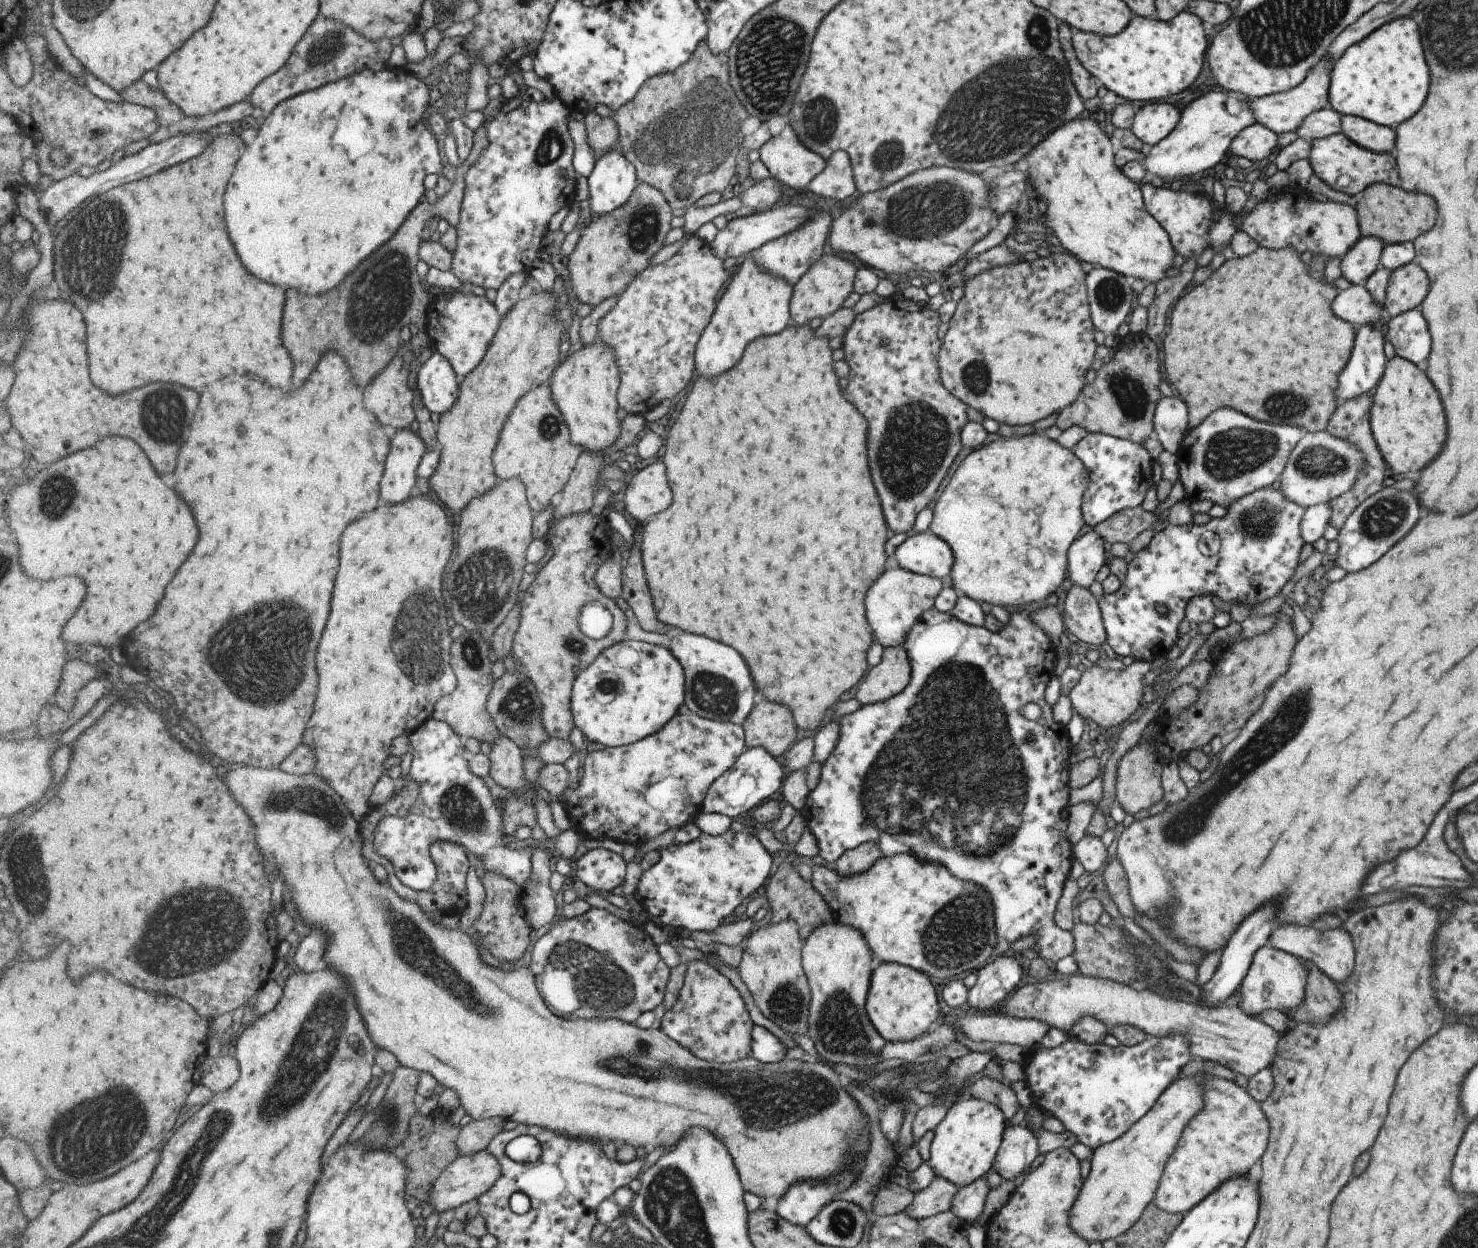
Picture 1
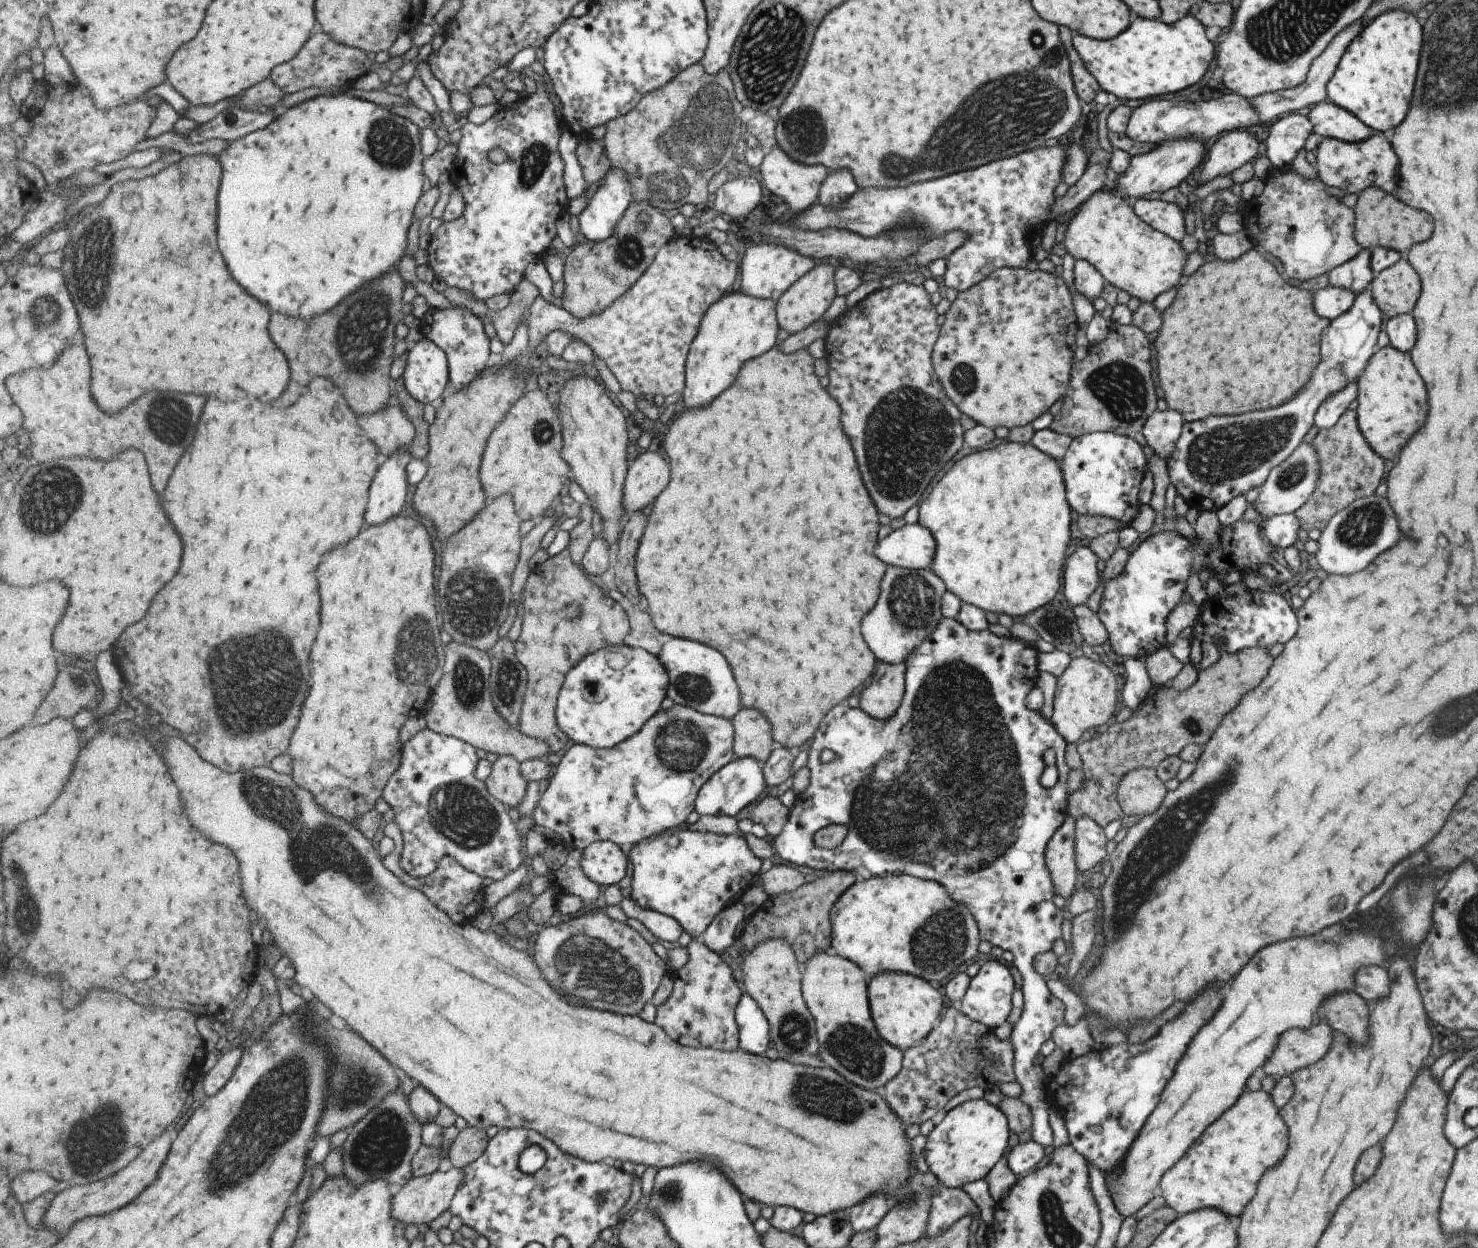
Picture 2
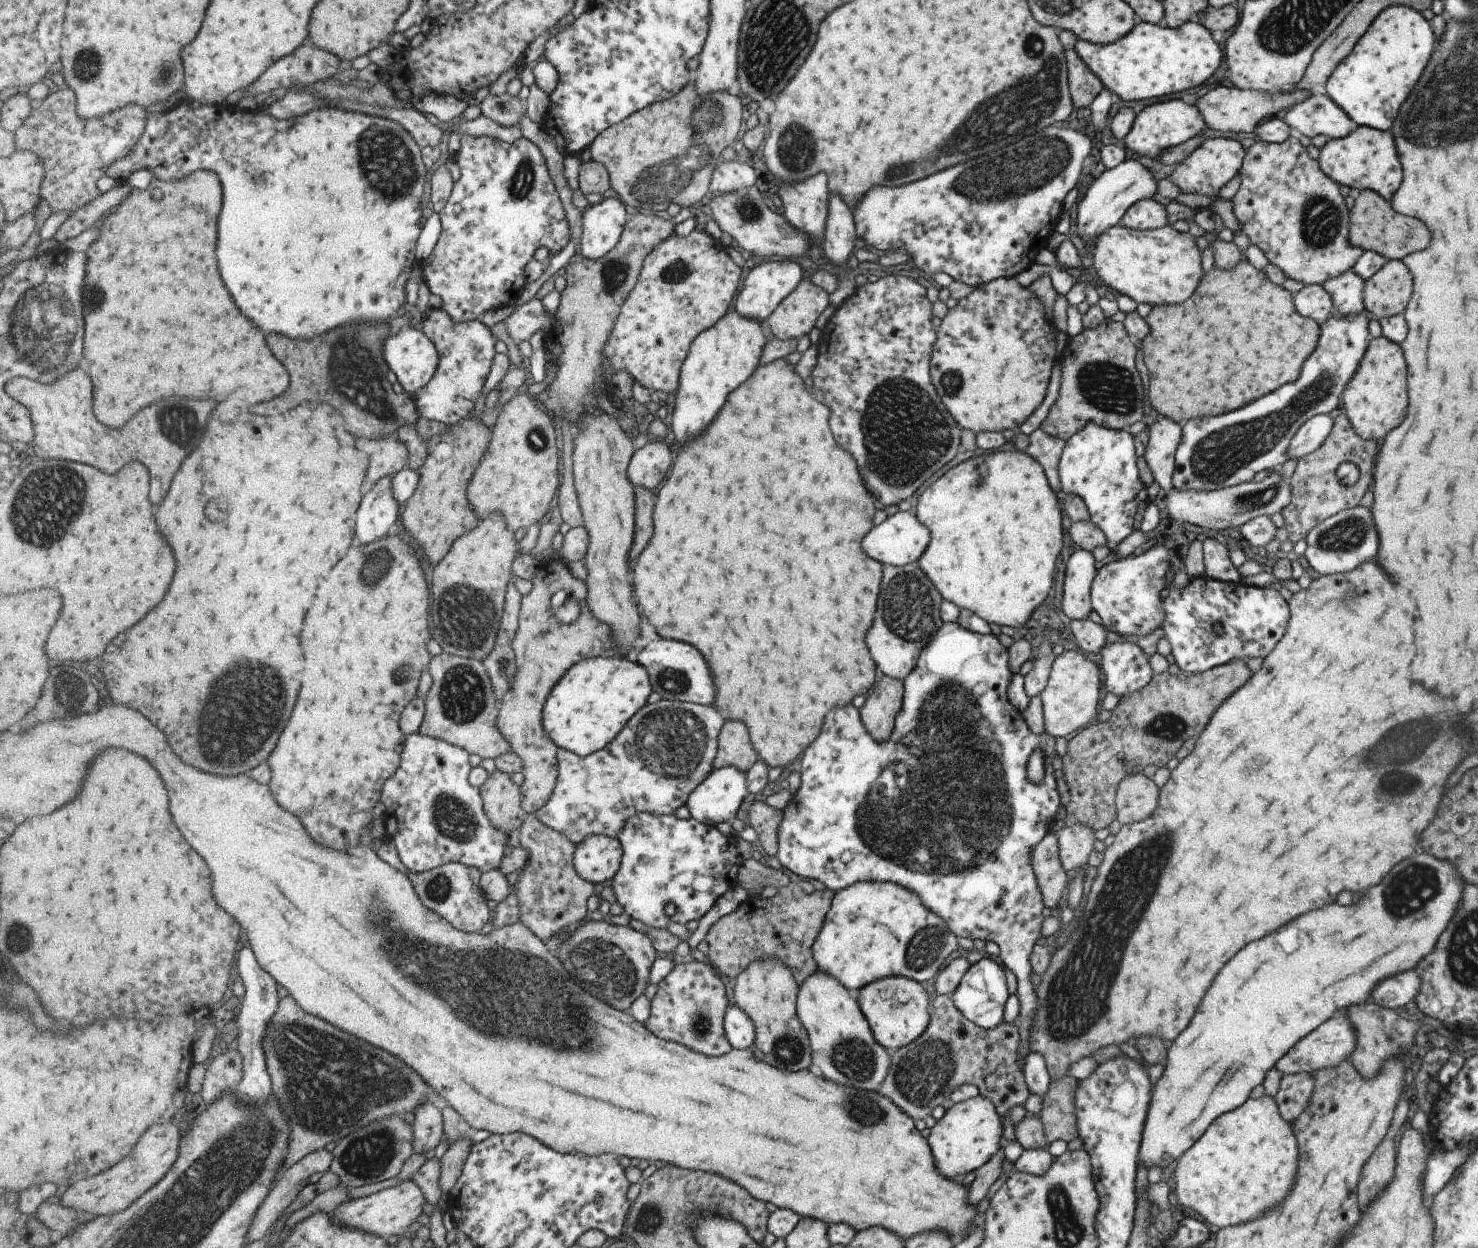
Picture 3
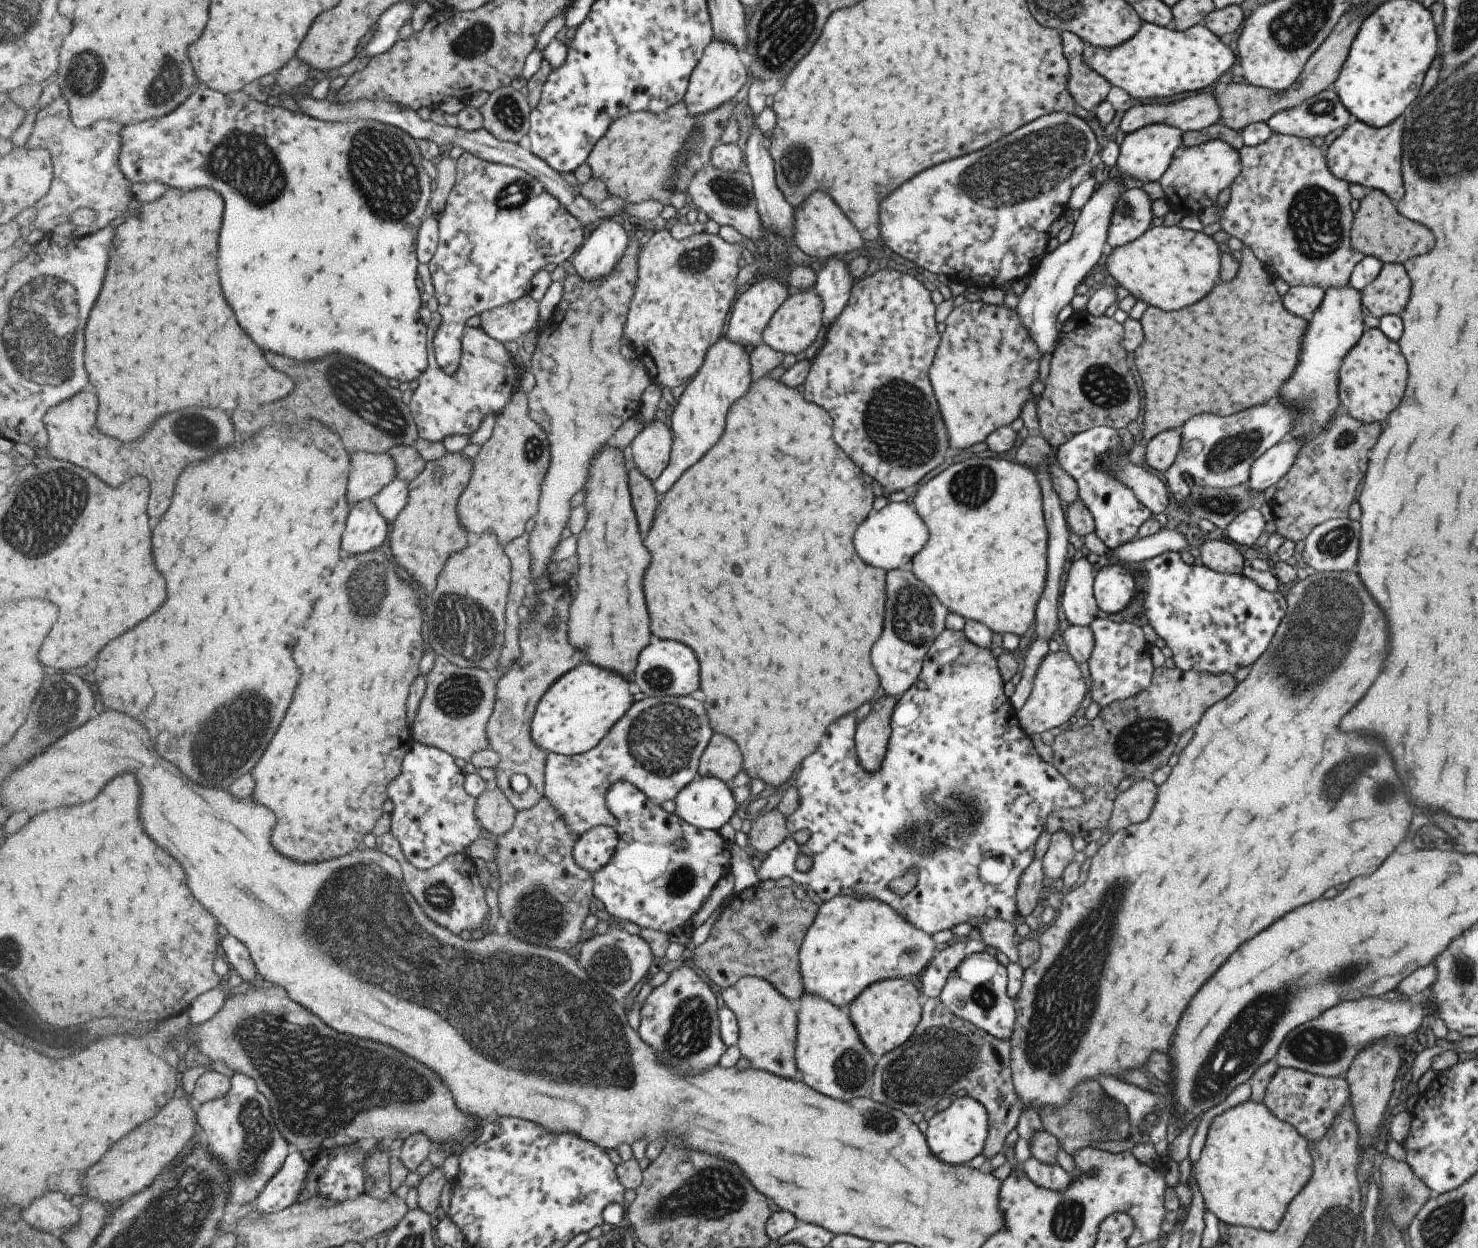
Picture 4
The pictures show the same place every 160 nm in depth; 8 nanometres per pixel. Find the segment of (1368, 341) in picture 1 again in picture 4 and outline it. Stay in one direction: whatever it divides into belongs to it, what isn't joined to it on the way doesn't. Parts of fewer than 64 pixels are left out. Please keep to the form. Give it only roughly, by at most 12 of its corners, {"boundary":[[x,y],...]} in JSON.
{"boundary":[[1297,437],[1268,448],[1249,467],[1250,493],[1263,493],[1291,468]]}

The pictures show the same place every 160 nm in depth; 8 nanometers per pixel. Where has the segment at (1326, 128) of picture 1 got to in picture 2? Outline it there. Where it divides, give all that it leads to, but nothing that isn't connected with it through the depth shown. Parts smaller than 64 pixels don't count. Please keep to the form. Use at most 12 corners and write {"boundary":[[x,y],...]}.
{"boundary":[[1303,114],[1275,120],[1265,157],[1289,168],[1310,133]]}

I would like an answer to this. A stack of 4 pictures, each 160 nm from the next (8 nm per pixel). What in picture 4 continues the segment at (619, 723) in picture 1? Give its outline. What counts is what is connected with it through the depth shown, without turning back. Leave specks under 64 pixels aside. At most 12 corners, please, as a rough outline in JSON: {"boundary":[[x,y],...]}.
{"boundary":[[593,662],[538,704],[549,754],[593,750],[635,704],[632,681]]}

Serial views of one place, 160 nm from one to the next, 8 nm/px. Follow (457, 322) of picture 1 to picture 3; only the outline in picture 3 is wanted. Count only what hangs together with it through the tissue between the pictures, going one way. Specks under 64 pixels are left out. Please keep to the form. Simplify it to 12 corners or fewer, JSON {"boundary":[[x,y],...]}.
{"boundary":[[431,310],[422,330],[440,353],[414,395],[420,416],[472,416],[497,354],[481,320]]}

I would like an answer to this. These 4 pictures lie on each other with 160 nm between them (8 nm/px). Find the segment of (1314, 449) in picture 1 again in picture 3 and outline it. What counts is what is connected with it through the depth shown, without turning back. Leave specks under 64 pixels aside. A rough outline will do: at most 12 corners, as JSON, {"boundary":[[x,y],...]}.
{"boundary":[[1276,468],[1259,483],[1171,488],[1152,504],[1177,523],[1227,531],[1289,504]]}

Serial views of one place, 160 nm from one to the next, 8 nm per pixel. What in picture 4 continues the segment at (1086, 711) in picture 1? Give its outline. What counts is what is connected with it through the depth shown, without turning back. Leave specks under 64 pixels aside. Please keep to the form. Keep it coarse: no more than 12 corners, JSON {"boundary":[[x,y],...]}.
{"boundary":[[1066,650],[1047,653],[1016,711],[1028,737],[1069,724],[1088,690]]}

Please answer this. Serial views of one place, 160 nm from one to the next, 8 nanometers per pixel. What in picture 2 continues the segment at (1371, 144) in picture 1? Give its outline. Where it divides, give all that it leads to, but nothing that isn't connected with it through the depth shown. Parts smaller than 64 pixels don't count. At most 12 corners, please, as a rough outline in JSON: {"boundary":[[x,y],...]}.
{"boundary":[[1326,99],[1305,116],[1311,133],[1361,142],[1371,134],[1353,114]]}

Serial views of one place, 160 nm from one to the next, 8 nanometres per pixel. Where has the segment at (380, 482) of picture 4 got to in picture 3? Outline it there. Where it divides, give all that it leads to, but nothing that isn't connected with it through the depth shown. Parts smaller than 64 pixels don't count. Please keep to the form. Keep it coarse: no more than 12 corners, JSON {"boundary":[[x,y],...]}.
{"boundary":[[397,434],[379,440],[359,438],[371,454],[365,494],[408,467],[407,446]]}

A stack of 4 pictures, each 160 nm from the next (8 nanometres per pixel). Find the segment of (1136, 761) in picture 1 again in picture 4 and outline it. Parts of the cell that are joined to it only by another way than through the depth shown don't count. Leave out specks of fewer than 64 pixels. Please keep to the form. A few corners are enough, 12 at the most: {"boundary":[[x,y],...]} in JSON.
{"boundary":[[1140,779],[1117,793],[1108,826],[1114,833],[1145,820],[1155,790]]}

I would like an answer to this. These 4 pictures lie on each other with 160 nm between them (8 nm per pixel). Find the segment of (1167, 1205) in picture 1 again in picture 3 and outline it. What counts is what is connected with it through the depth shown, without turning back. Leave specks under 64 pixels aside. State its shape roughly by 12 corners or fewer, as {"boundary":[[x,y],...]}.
{"boundary":[[1275,1102],[1217,1116],[1175,1164],[1172,1204],[1218,1229],[1293,1184]]}

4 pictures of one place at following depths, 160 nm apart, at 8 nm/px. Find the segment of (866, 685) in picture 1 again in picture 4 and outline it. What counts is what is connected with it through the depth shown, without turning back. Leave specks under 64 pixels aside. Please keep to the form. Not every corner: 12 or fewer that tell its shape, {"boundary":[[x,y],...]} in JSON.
{"boundary":[[879,696],[855,726],[863,770],[880,767],[896,699]]}

